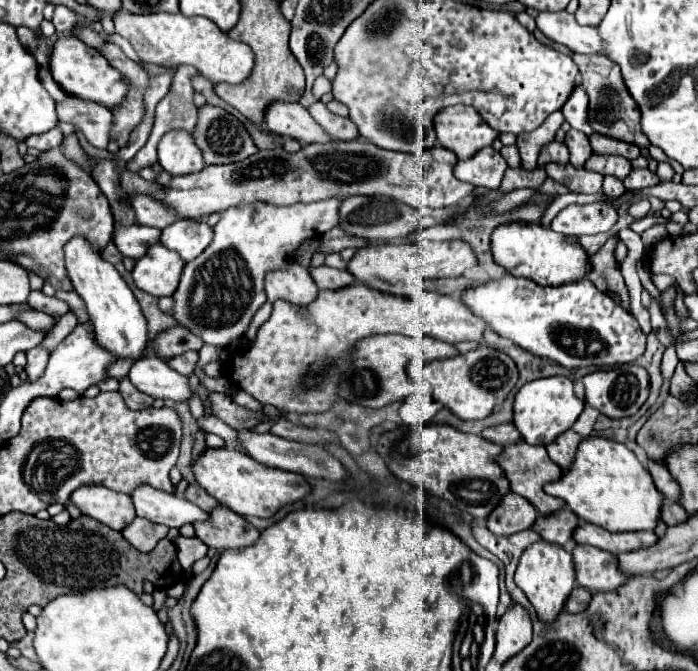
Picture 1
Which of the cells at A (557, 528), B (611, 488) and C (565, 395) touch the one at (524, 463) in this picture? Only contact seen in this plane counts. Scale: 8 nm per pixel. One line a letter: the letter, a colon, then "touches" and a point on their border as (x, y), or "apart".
A: touches (551, 512)
B: touches (553, 495)
C: touches (533, 444)

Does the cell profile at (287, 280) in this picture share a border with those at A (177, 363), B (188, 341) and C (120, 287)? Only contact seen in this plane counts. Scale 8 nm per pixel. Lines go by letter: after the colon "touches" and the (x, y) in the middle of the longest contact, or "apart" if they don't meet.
A: apart
B: apart
C: apart

